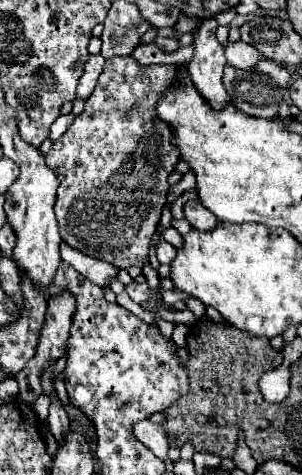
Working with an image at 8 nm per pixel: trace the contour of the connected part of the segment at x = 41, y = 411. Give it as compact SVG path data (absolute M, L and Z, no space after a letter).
M45 394L45 397L37 398L34 402L32 408L39 420L44 421L47 418L50 404L51 400L48 394Z

